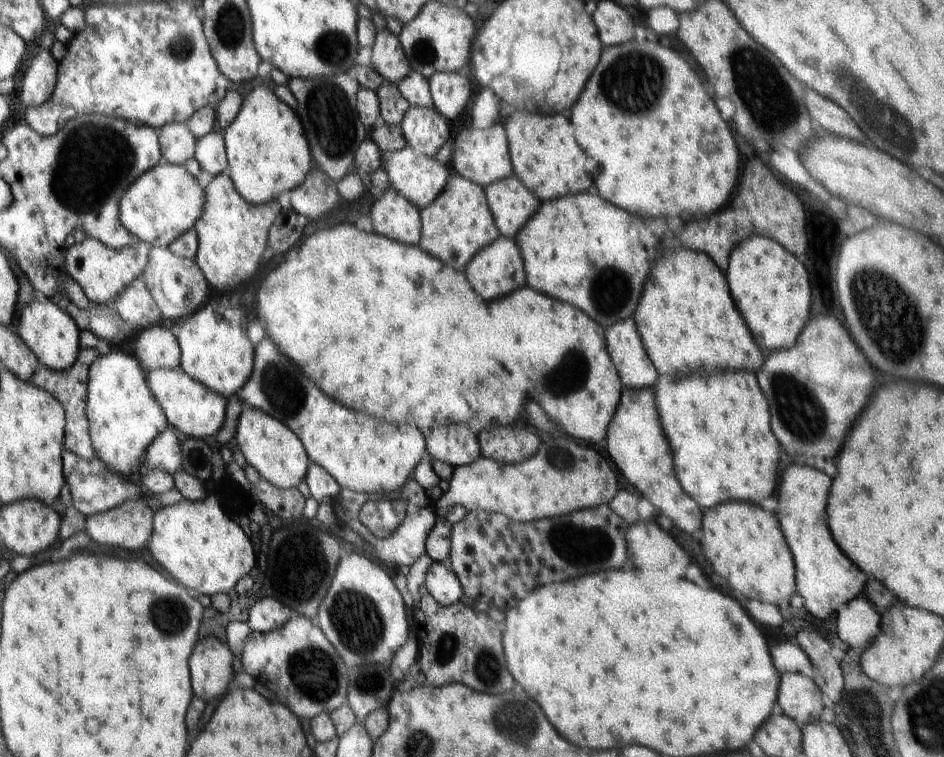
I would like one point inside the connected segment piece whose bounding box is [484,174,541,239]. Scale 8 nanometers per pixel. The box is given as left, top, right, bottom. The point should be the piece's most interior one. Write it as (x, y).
(512, 204)

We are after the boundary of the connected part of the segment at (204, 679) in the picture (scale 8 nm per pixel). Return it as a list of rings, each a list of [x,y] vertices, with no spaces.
[[[216,636],[199,638],[192,656],[192,688],[198,698],[210,702],[226,696],[229,684],[234,680],[234,655],[228,643],[220,642]]]

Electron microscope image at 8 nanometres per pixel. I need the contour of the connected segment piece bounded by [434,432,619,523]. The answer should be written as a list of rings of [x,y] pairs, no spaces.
[[[561,432],[552,434],[552,438],[540,443],[536,454],[520,464],[502,464],[495,460],[480,457],[474,464],[460,465],[454,467],[452,478],[449,480],[449,488],[443,492],[438,504],[438,516],[445,517],[454,506],[466,508],[467,512],[491,512],[504,514],[506,518],[516,522],[532,522],[540,519],[550,519],[560,515],[567,515],[582,509],[589,509],[609,504],[619,491],[618,478],[614,470],[610,469],[606,458],[603,458],[596,450],[578,444],[575,439]]]

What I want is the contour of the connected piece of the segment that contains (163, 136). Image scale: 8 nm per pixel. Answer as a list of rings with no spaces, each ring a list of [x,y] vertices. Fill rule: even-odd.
[[[168,123],[157,131],[163,160],[184,166],[194,157],[196,137],[190,132],[187,123]]]

